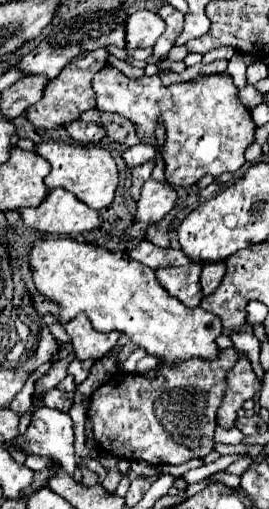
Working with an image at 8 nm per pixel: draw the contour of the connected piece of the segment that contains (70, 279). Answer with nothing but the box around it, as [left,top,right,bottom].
[29,238,223,362]

